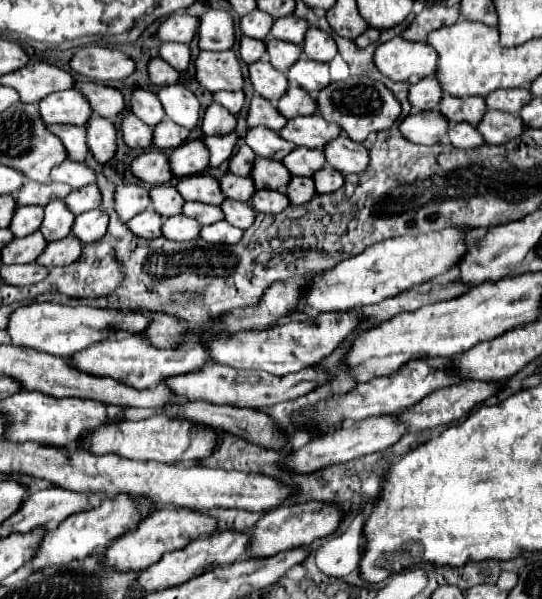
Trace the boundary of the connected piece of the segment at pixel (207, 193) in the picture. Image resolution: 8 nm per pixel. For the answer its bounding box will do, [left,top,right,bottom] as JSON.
[175,174,225,206]

